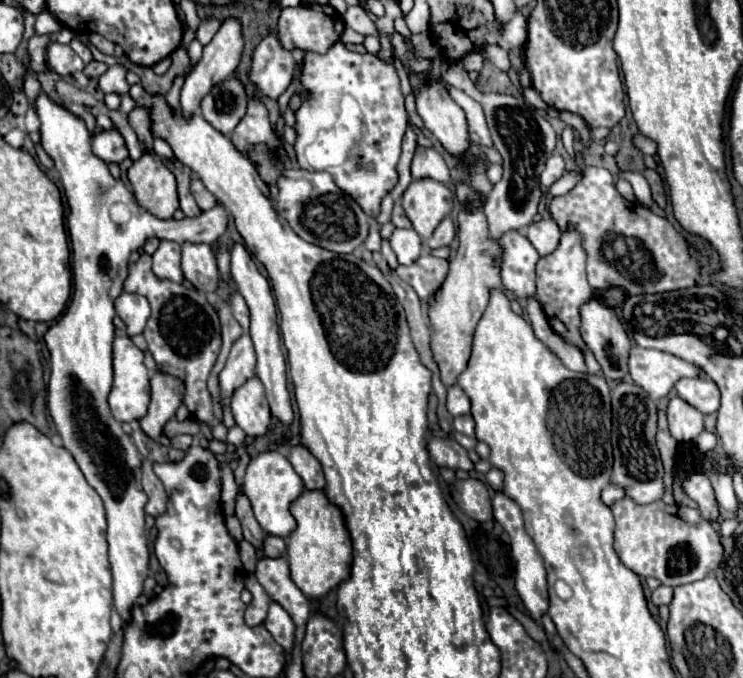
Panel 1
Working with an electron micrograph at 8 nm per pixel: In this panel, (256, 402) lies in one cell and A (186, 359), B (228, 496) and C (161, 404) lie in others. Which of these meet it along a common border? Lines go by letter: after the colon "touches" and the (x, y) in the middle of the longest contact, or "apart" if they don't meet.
A: apart
B: apart
C: apart

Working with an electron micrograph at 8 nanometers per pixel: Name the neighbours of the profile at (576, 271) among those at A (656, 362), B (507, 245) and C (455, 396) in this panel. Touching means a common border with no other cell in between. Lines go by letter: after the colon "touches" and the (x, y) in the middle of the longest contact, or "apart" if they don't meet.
A: apart
B: touches (535, 277)
C: apart

